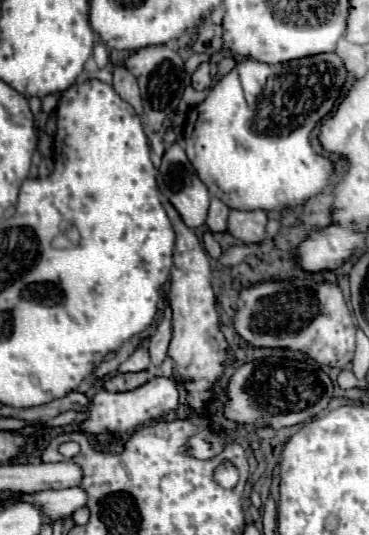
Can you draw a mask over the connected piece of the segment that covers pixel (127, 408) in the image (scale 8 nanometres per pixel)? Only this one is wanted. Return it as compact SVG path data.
M154 377L146 381L142 387L136 387L134 391L98 391L92 399L90 407L90 419L84 421L80 427L90 433L130 433L140 423L146 423L150 419L158 419L166 411L172 411L178 407L178 383L172 377Z

